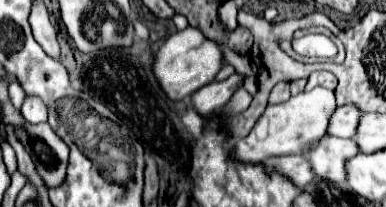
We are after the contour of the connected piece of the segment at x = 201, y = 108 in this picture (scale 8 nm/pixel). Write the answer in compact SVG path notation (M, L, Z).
M232 74L224 82L206 84L204 88L200 88L200 92L192 94L192 102L190 104L192 104L194 112L198 112L200 116L208 116L216 108L222 108L232 98L232 94L236 92L236 88L240 84L242 84L242 76L240 74Z

